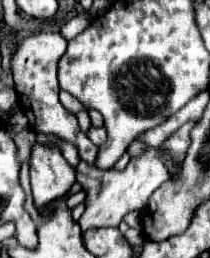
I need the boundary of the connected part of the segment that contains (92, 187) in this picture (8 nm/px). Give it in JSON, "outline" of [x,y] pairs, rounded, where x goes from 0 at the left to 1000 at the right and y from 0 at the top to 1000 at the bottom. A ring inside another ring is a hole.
{"outline":[[[924,469],[867,484],[771,570],[752,578],[714,578],[705,593],[686,593],[686,609],[638,609],[619,616],[610,647],[590,663],[552,663],[552,655],[467,655],[448,640],[419,640],[400,624],[381,624],[381,640],[362,647],[371,663],[371,702],[400,717],[419,764],[410,764],[410,818],[381,841],[381,888],[390,903],[419,888],[476,888],[476,880],[562,880],[600,826],[676,810],[714,756],[781,709],[800,702],[800,663],[781,655],[781,640],[762,640],[762,593],[848,593],[848,601],[886,601],[895,578],[895,547],[905,547],[905,500],[914,500]]]}

